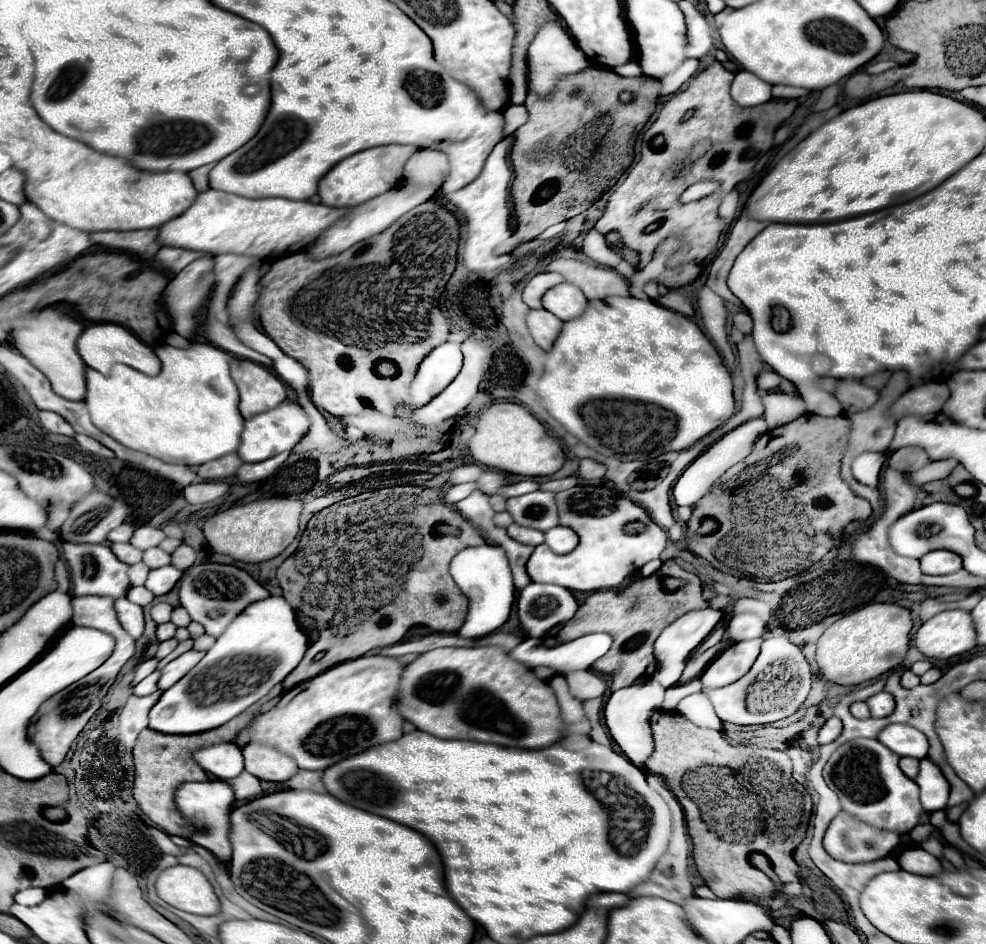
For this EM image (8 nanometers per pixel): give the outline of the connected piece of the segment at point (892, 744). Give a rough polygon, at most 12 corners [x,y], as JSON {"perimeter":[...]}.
{"perimeter":[[902,723],[888,725],[878,739],[900,757],[922,759],[928,739]]}

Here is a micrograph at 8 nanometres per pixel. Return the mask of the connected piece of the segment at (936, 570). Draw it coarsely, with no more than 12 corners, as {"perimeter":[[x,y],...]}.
{"perimeter":[[930,551],[920,559],[926,575],[950,575],[962,569],[952,551]]}

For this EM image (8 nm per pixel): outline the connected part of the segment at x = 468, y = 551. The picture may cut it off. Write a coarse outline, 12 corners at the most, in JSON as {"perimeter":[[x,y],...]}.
{"perimeter":[[498,545],[450,561],[470,607],[458,635],[478,639],[507,621],[512,573]]}

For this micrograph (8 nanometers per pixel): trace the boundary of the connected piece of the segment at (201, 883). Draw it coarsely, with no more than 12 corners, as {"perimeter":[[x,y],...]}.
{"perimeter":[[194,867],[160,873],[156,893],[196,915],[218,915],[214,887]]}

